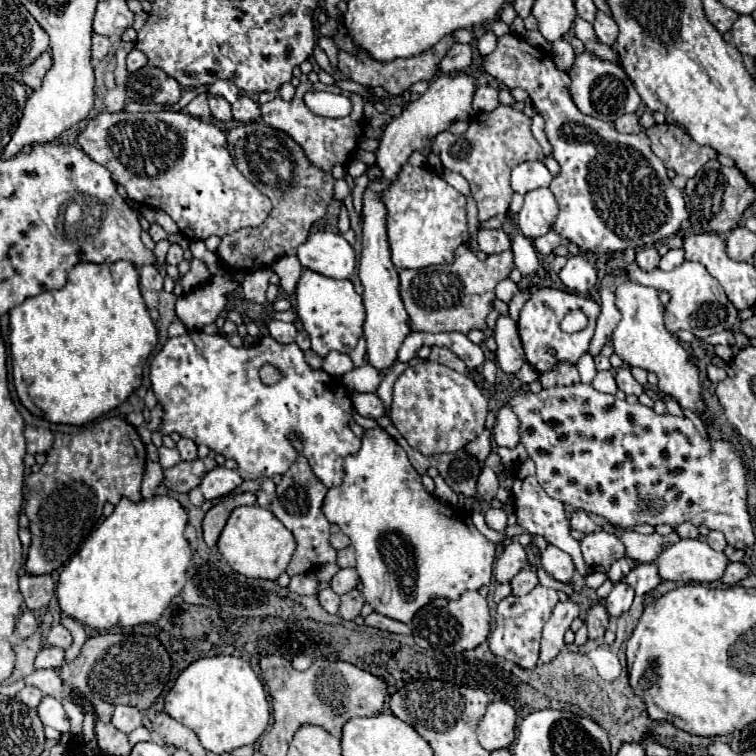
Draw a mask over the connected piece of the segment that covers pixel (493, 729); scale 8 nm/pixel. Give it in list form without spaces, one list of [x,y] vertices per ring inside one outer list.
[[[490,703],[480,725],[478,741],[486,751],[510,747],[516,737],[516,713],[508,703]]]

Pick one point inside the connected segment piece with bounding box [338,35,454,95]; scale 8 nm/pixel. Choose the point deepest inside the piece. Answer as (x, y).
(396, 76)

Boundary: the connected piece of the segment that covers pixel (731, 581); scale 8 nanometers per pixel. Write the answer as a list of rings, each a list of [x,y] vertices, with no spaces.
[[[730,563],[724,577],[722,577],[722,583],[726,585],[736,585],[738,581],[746,579],[750,575],[750,567],[746,563]]]

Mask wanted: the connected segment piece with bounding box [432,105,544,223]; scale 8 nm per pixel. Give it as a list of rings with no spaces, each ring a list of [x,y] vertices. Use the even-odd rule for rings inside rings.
[[[500,105],[490,113],[478,113],[474,117],[482,117],[482,119],[472,119],[468,131],[462,135],[442,131],[432,143],[432,153],[440,157],[446,169],[466,177],[466,181],[470,183],[472,195],[478,203],[478,221],[484,223],[508,211],[510,199],[514,193],[510,187],[512,167],[524,161],[544,159],[544,151],[532,137],[532,131],[530,131],[532,119],[526,117],[522,111],[516,111],[514,107]]]

